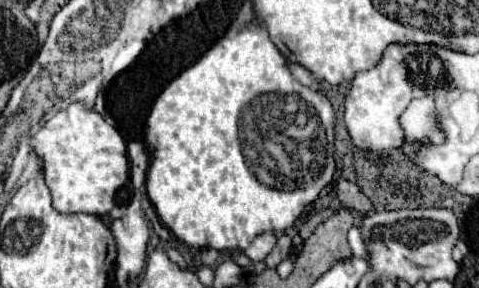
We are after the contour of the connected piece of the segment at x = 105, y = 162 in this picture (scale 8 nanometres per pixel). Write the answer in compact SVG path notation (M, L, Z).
M81 101L57 111L33 137L31 149L43 165L45 183L51 189L53 209L57 213L91 213L105 217L115 207L115 193L129 179L127 145L115 127L95 109Z

